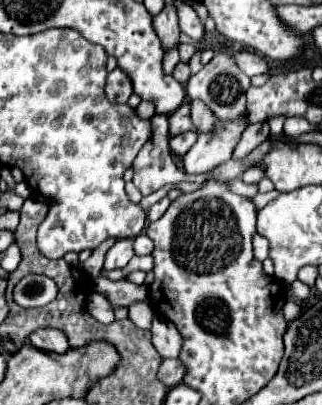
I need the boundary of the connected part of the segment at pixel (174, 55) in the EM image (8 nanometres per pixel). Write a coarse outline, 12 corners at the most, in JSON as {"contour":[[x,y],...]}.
{"contour":[[178,45],[166,49],[164,69],[170,75],[180,61]]}

